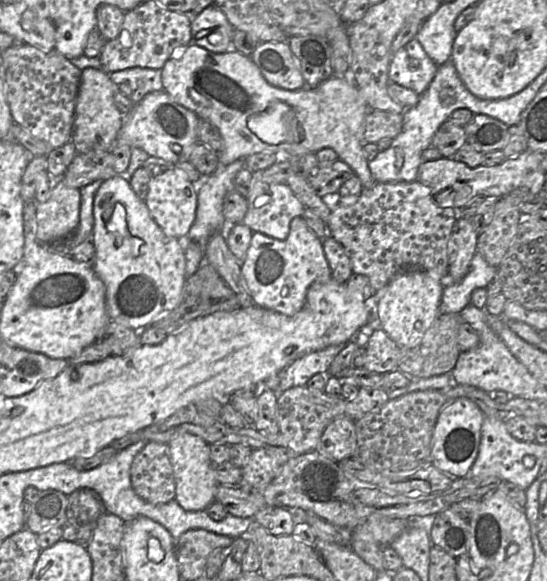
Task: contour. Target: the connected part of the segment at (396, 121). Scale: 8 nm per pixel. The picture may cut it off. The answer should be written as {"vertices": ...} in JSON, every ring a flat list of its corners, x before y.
{"vertices":[[370,110,365,118,364,141,377,143,385,137,395,138,402,130,403,115,384,110]]}

